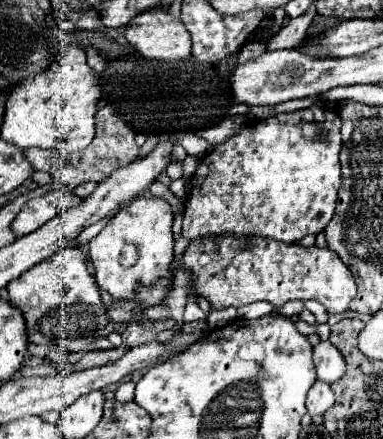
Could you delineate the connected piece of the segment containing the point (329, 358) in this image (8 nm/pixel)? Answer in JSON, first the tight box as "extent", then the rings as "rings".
{"extent":[313,341,345,383],"rings":[[[321,341],[313,347],[313,363],[317,369],[319,381],[335,383],[337,379],[341,379],[345,375],[345,357],[329,341]]]}

